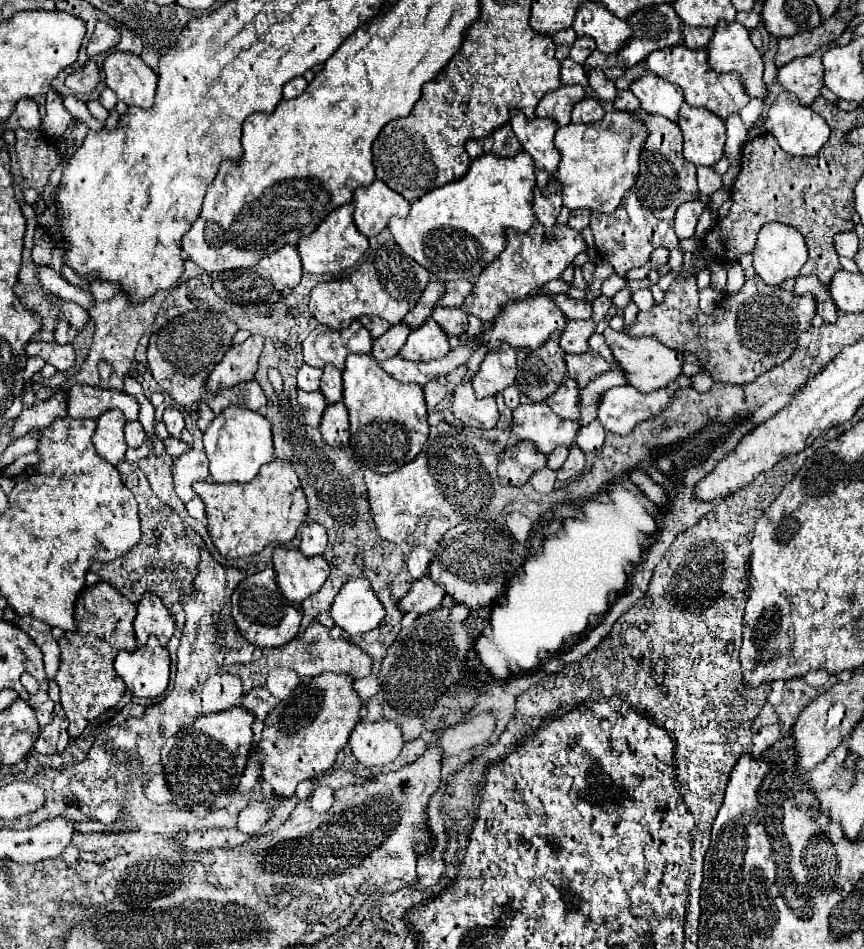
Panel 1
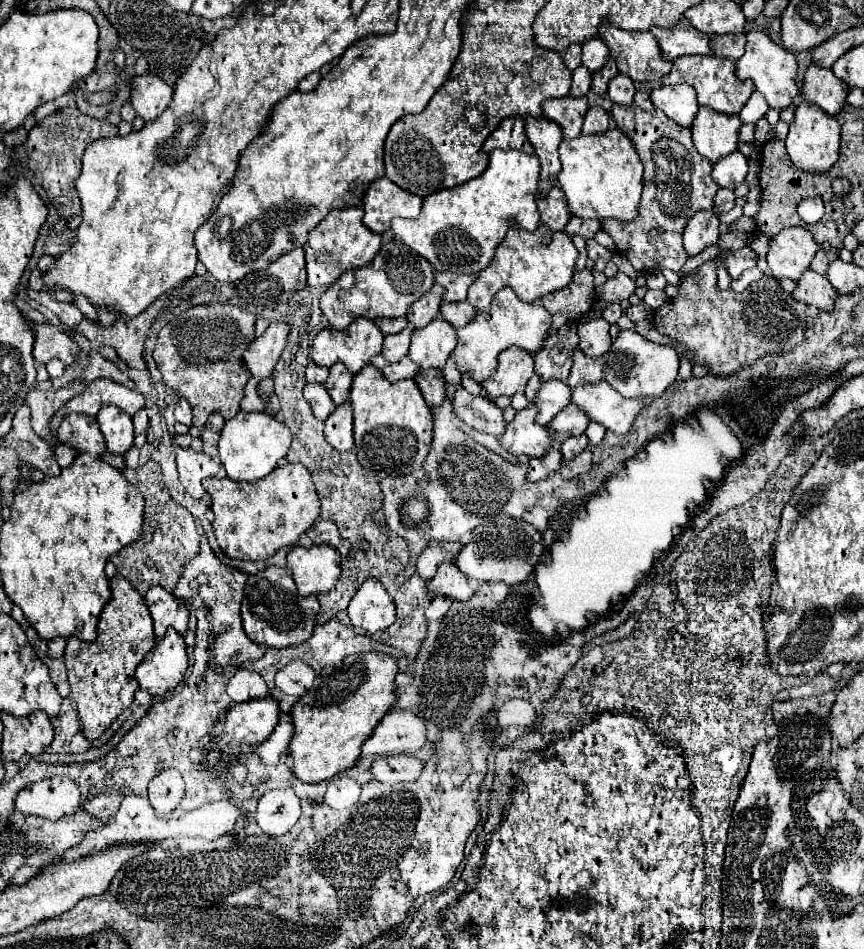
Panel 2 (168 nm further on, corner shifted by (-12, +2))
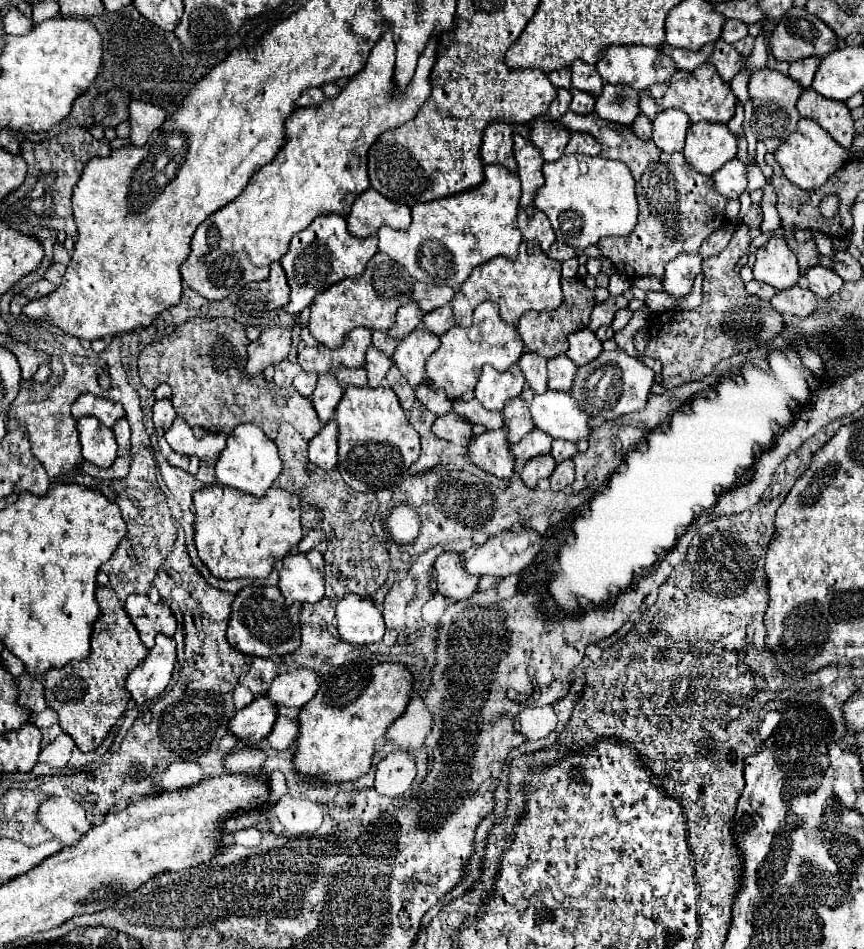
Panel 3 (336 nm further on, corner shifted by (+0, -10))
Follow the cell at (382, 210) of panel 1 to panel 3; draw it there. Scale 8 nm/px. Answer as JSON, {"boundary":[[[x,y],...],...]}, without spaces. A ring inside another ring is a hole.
{"boundary":[[[367,189],[355,199],[347,217],[347,229],[355,237],[371,237],[377,235],[381,225],[407,229],[411,225],[411,209],[403,203],[389,201],[375,189]]]}

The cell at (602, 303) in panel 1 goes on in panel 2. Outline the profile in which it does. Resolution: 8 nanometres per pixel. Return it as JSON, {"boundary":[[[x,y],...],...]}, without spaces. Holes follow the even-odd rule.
{"boundary":[[[609,303],[609,305],[603,309],[603,319],[605,319],[607,323],[615,323],[621,315],[623,315],[623,309],[621,309],[621,305],[617,305],[617,303]]]}

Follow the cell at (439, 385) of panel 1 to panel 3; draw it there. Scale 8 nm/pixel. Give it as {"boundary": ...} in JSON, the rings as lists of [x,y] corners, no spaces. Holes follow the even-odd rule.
{"boundary":[[[395,365],[389,369],[389,373],[385,375],[385,379],[387,379],[389,387],[395,391],[395,395],[399,397],[399,403],[401,403],[403,411],[409,413],[411,405],[415,403],[415,391],[413,391],[413,387],[407,383],[407,379],[403,379],[403,375],[399,373],[399,369]]]}

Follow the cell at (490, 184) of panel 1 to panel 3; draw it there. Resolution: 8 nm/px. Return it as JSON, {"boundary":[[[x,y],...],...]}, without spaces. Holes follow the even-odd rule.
{"boundary":[[[485,165],[485,181],[475,189],[463,191],[453,197],[443,197],[431,203],[413,205],[413,223],[409,229],[399,231],[393,227],[379,229],[379,251],[387,253],[393,261],[403,265],[415,281],[427,285],[447,285],[451,289],[459,289],[465,279],[471,275],[473,267],[493,259],[493,257],[507,257],[515,259],[521,231],[517,229],[517,211],[519,211],[519,197],[521,197],[521,183],[519,177],[505,167],[499,165]]]}

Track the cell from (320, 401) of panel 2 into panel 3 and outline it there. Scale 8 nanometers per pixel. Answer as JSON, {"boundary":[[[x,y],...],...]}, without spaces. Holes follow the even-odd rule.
{"boundary":[[[217,303],[211,317],[203,313],[189,317],[185,323],[175,325],[173,333],[147,345],[139,355],[139,377],[143,385],[149,389],[155,389],[161,383],[171,385],[173,407],[177,415],[183,417],[187,425],[191,427],[201,427],[209,433],[225,433],[229,437],[237,425],[255,423],[257,427],[263,429],[263,433],[269,439],[275,439],[279,425],[289,423],[303,435],[305,441],[311,441],[313,435],[317,435],[321,429],[319,417],[315,415],[311,401],[299,395],[295,387],[283,389],[283,387],[277,387],[273,381],[265,381],[265,377],[257,377],[255,381],[255,375],[245,373],[245,357],[247,357],[247,345],[249,345],[249,339],[245,337],[245,329],[247,325],[235,319],[229,319],[227,315],[219,315],[219,303]]]}

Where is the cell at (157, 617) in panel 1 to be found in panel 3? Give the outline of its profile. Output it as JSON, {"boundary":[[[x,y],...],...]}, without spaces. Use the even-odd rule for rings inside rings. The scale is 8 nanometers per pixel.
{"boundary":[[[133,593],[125,601],[125,611],[137,627],[141,641],[147,649],[153,647],[157,633],[163,633],[167,637],[175,635],[175,617],[165,601],[151,603],[147,595]]]}

